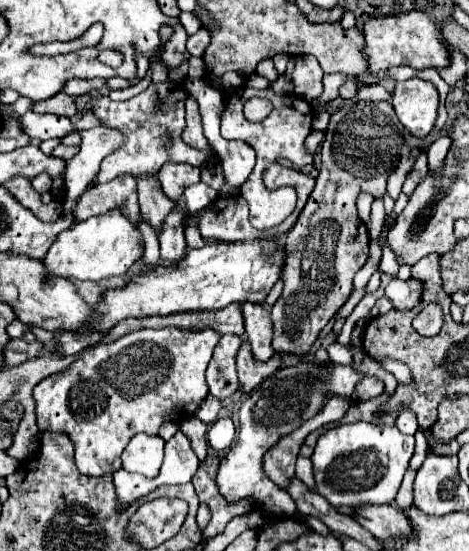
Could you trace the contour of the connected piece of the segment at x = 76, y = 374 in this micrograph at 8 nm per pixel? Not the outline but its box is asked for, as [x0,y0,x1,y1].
[32,329,222,475]

